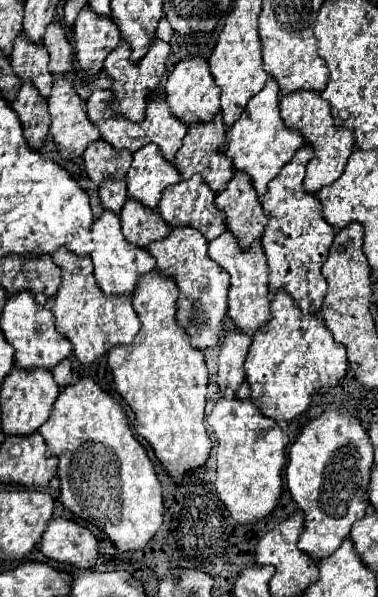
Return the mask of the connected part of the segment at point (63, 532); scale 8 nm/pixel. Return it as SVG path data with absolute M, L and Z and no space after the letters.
M51 518L41 536L41 552L57 562L91 568L97 562L97 536L75 520Z

